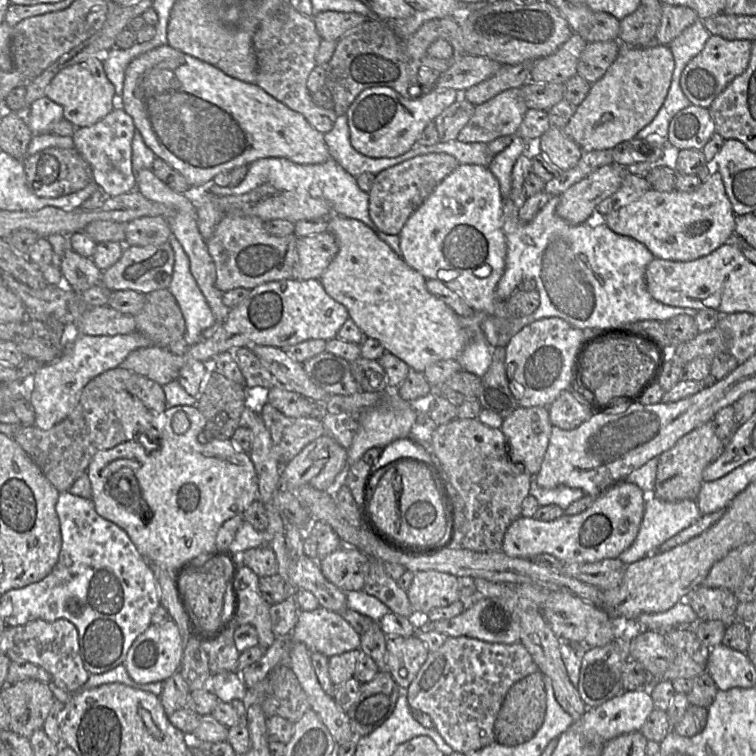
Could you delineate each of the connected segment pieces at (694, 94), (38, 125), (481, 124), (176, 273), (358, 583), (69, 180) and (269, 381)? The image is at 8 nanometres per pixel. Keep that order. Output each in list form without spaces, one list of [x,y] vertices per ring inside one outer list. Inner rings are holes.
[[[710,35],[702,51],[688,62],[680,77],[681,89],[690,102],[709,108],[728,84],[746,70],[751,47],[752,42],[749,40],[727,40]]]
[[[46,95],[27,107],[24,116],[33,135],[51,134],[53,126],[64,119],[62,106]]]
[[[521,88],[503,91],[474,107],[472,117],[456,140],[488,144],[502,136],[514,136],[528,109]]]
[[[172,235],[168,242],[175,257],[168,290],[175,298],[185,319],[184,339],[191,346],[202,339],[203,331],[212,327],[216,318],[191,273],[188,256],[180,242]]]
[[[341,546],[319,561],[323,576],[344,592],[363,590],[370,557],[350,546]]]
[[[48,148],[27,156],[23,162],[26,185],[34,195],[41,198],[58,198],[73,194],[93,181],[90,165],[75,148]]]
[[[237,348],[233,354],[245,378],[247,388],[259,386],[270,390],[276,385],[273,375],[262,365],[250,348]]]

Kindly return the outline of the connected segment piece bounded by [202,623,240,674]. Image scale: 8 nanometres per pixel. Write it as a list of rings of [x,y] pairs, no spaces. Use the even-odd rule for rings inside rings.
[[[238,623],[231,625],[217,640],[203,642],[202,647],[208,654],[212,674],[236,672],[240,652],[234,642],[234,632]]]

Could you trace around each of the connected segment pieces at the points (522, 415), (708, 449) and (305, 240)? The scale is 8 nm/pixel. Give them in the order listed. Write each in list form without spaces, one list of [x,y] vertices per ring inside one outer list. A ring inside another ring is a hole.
[[[518,407],[503,419],[500,430],[507,440],[512,462],[522,463],[530,475],[536,476],[552,430],[548,407]]]
[[[712,421],[692,430],[659,456],[653,495],[666,502],[696,500],[703,483],[702,474],[724,451],[725,443],[715,433]]]
[[[330,232],[299,237],[298,258],[289,279],[319,279],[338,252],[337,241]]]

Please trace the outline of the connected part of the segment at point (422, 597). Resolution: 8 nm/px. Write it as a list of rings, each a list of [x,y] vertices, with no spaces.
[[[435,570],[414,573],[407,591],[408,599],[417,617],[434,608],[445,607],[460,600],[461,580],[451,574]]]

